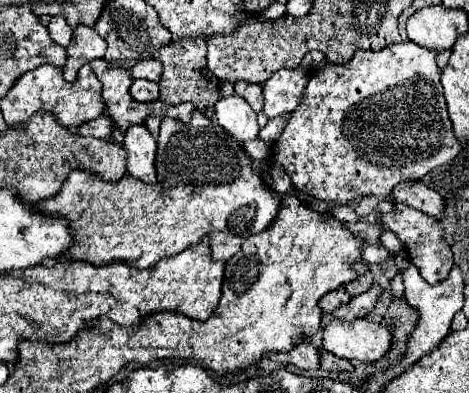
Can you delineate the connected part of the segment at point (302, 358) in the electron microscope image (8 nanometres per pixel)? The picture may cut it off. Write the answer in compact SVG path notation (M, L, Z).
M299 343L287 353L269 353L269 359L281 365L295 365L299 369L317 369L319 367L319 349L311 343Z

